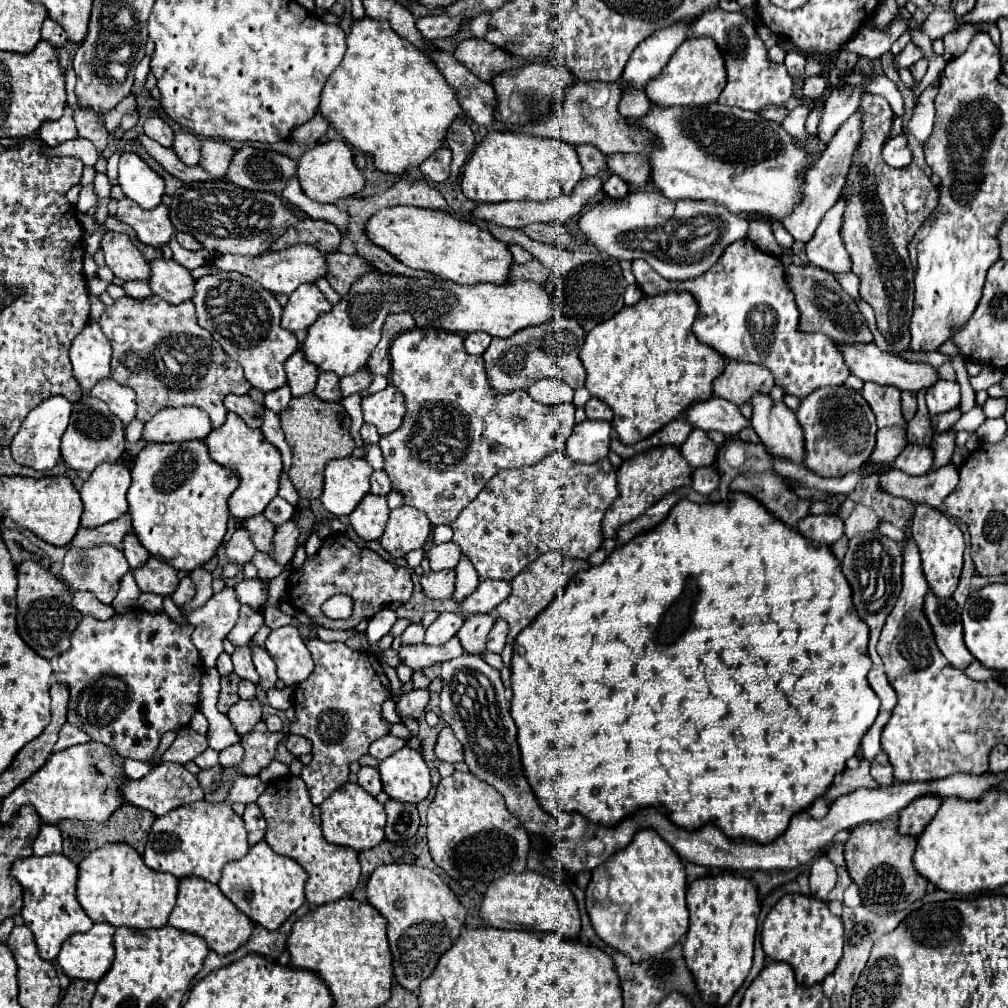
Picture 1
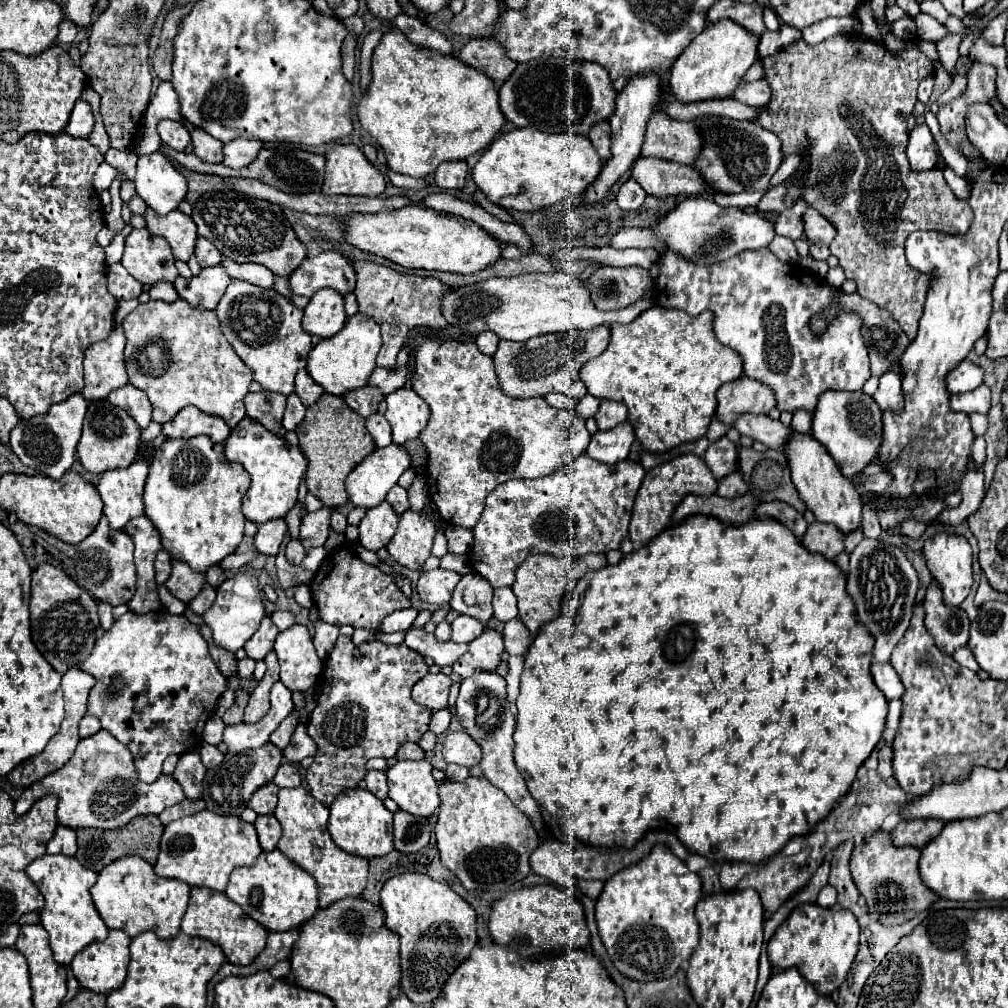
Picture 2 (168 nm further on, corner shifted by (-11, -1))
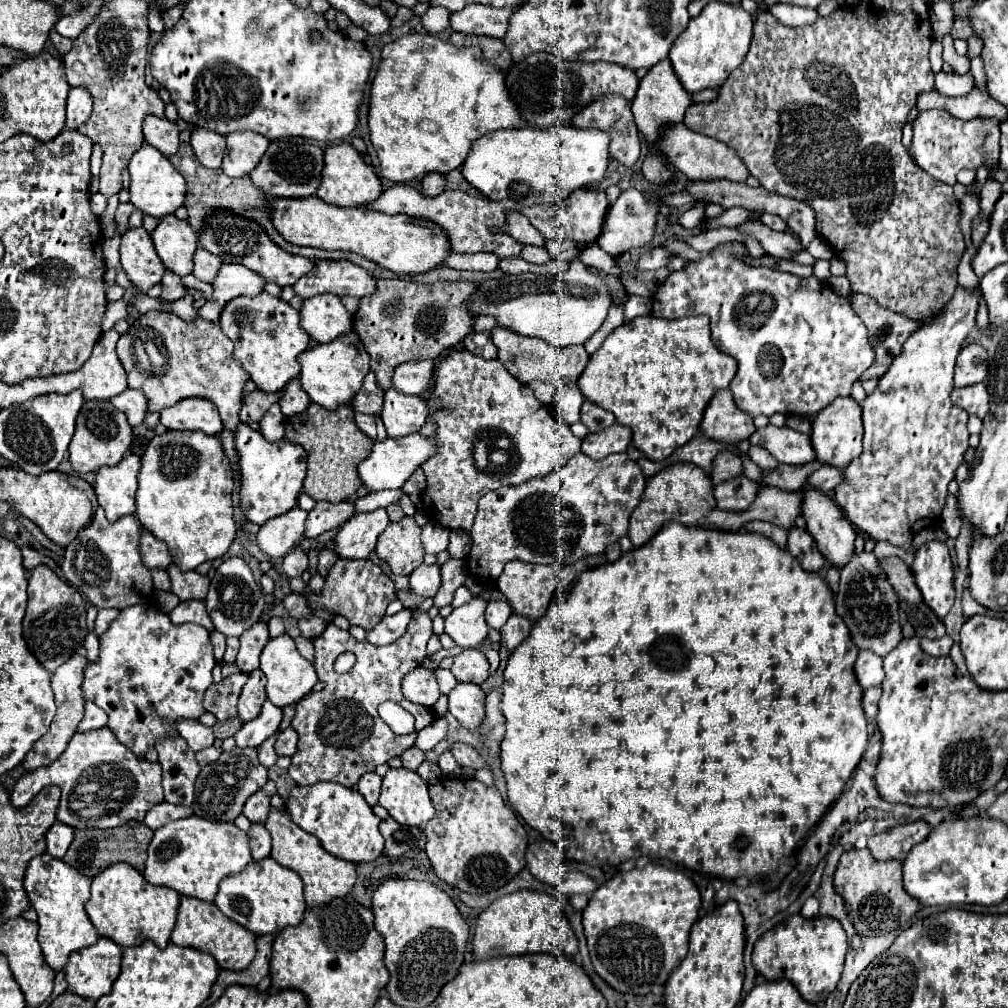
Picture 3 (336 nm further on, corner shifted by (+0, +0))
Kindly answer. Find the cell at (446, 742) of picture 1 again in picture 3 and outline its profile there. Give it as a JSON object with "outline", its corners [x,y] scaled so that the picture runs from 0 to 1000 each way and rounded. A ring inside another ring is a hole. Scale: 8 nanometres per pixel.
{"outline":[[[450,737],[446,741],[446,745],[450,747],[452,755],[458,759],[458,761],[466,761],[466,763],[478,763],[478,761],[484,761],[482,753],[466,739],[462,737]]]}

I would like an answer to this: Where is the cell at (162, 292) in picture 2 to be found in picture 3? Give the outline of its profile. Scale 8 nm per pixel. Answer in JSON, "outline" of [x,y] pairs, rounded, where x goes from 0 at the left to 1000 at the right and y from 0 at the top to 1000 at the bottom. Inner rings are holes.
{"outline":[[[183,295],[183,297],[173,299],[173,301],[165,301],[165,303],[167,303],[167,307],[169,307],[173,313],[177,313],[177,314],[183,316],[183,318],[192,318],[192,316],[198,314],[198,313],[196,313],[196,307],[190,303],[190,297],[188,297],[188,295]]]}

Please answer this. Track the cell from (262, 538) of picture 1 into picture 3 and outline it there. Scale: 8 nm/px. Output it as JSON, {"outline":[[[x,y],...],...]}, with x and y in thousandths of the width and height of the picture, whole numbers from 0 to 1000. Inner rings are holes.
{"outline":[[[292,545],[284,551],[280,559],[280,566],[286,572],[300,572],[300,568],[306,564],[306,551],[300,545]]]}

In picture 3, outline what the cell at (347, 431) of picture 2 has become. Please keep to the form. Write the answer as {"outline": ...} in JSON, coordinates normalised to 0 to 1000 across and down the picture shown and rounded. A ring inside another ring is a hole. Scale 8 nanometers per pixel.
{"outline":[[[308,400],[302,410],[284,416],[284,436],[300,441],[306,449],[306,471],[302,477],[302,489],[306,489],[310,495],[339,499],[359,483],[355,461],[361,453],[365,453],[371,438],[353,424],[351,406],[347,402],[325,408],[313,400]]]}

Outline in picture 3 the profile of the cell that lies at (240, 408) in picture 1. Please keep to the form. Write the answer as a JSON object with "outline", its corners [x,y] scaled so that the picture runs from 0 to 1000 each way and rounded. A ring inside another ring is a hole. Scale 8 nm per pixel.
{"outline":[[[250,388],[242,394],[240,398],[240,406],[238,406],[238,418],[242,420],[250,420],[250,418],[258,418],[260,412],[266,408],[268,402],[276,400],[280,394],[280,388],[274,390],[262,390],[262,388]]]}

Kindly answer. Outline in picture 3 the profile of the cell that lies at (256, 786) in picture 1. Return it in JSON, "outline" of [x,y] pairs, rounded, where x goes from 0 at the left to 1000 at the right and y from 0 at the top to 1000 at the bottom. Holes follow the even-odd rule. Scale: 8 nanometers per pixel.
{"outline":[[[266,775],[256,787],[252,787],[244,799],[242,799],[242,811],[248,816],[264,816],[266,805],[268,805],[268,793],[274,787],[274,779],[270,775]]]}

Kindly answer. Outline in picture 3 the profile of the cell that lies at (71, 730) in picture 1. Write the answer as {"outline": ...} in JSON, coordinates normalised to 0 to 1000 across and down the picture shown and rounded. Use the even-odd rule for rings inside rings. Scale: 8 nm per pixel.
{"outline":[[[85,695],[85,707],[81,717],[77,719],[77,725],[89,725],[89,723],[99,723],[107,717],[107,709],[103,707],[103,703],[99,703],[97,699],[93,699],[91,695]]]}

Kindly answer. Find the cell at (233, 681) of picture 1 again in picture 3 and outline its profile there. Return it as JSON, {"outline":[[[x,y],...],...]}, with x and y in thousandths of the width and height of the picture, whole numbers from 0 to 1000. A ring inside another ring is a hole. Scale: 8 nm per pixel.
{"outline":[[[232,711],[232,713],[226,713],[226,715],[218,715],[218,717],[214,717],[210,723],[212,723],[212,729],[214,729],[214,733],[226,733],[226,731],[232,731],[236,725],[238,725],[238,721],[240,721],[240,715],[236,713],[236,711]]]}

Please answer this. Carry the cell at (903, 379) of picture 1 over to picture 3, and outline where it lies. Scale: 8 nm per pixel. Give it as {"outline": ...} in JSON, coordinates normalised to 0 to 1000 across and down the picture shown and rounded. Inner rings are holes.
{"outline":[[[958,342],[950,350],[948,368],[946,368],[946,382],[960,384],[976,378],[980,372],[980,350],[974,342]]]}

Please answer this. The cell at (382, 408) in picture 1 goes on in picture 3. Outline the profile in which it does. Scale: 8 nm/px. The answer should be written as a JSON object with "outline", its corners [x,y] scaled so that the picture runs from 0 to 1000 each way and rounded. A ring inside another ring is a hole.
{"outline":[[[385,386],[381,392],[379,418],[385,434],[401,434],[419,426],[425,416],[425,402],[419,394]]]}

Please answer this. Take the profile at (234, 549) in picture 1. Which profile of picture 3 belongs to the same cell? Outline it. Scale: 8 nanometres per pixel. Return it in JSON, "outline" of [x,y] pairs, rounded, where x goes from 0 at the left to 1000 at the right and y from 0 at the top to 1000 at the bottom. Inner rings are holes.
{"outline":[[[292,503],[290,507],[262,519],[254,531],[258,545],[270,555],[278,555],[280,551],[296,543],[304,535],[304,513],[306,507]]]}

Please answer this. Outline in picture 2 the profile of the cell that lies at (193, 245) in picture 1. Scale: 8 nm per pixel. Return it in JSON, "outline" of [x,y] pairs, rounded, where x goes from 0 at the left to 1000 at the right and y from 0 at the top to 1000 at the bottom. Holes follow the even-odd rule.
{"outline":[[[197,236],[195,242],[193,242],[193,254],[195,254],[195,260],[203,266],[203,264],[211,264],[211,262],[217,262],[219,260],[219,250],[205,238],[205,236]]]}

